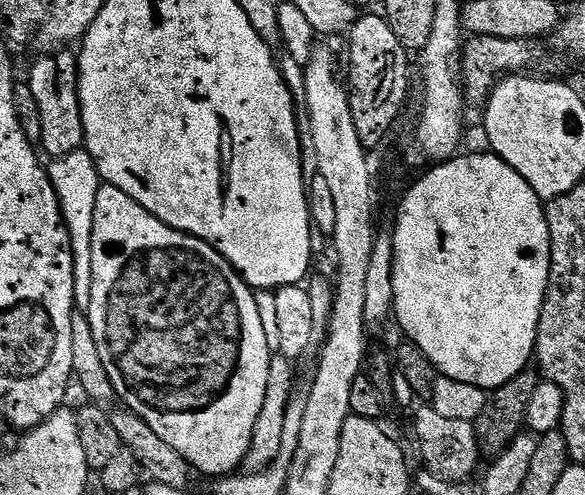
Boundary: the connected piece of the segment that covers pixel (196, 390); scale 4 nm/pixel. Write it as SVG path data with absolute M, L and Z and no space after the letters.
M102 182L99 197L95 197L95 229L91 233L91 305L87 312L91 333L95 333L95 346L107 369L107 377L111 377L114 396L118 400L121 398L128 410L147 421L147 425L151 425L151 429L155 429L155 433L181 454L197 473L202 471L205 475L213 475L212 477L225 477L236 472L242 466L244 455L251 445L256 418L263 409L271 352L254 292L254 288L237 274L234 267L214 247L207 245L207 241L171 229L171 225L159 221L159 217L147 213L143 205L127 197L123 189L115 189L115 185Z

